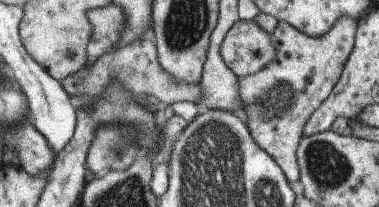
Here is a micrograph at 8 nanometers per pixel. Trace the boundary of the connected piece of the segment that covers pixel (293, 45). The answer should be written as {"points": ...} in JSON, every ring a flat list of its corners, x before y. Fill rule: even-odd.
{"points":[[343,16,322,36,310,36,288,23,279,22,269,34,276,51,274,58,258,72,237,78,240,101,244,106,241,115,250,134,277,162,294,187,300,176,296,151,304,125,339,81,354,46,356,22,354,17]]}

